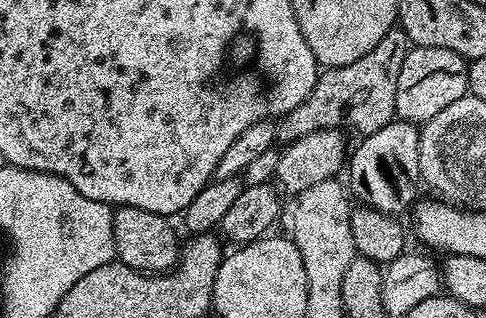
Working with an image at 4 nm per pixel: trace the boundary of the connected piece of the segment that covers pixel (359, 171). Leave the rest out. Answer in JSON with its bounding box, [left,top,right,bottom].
[347,118,421,214]

